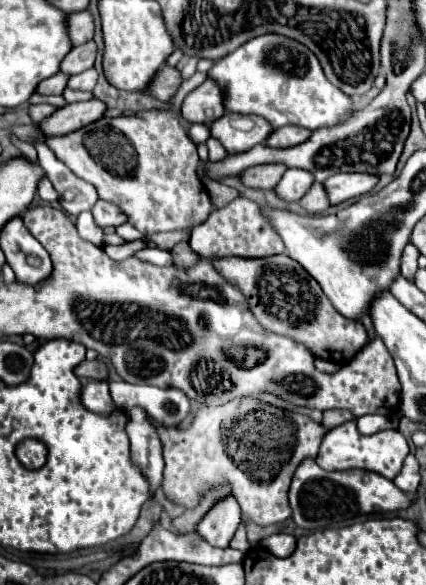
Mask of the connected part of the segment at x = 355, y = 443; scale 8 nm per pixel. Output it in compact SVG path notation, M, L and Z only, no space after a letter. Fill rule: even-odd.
M345 422L343 426L337 426L325 434L325 438L321 442L319 456L317 456L317 464L323 470L347 470L347 468L371 470L371 472L381 474L383 478L393 480L399 474L407 454L409 454L409 446L407 446L407 440L403 438L401 432L383 430L379 434L363 436L363 434L359 434L355 422Z

